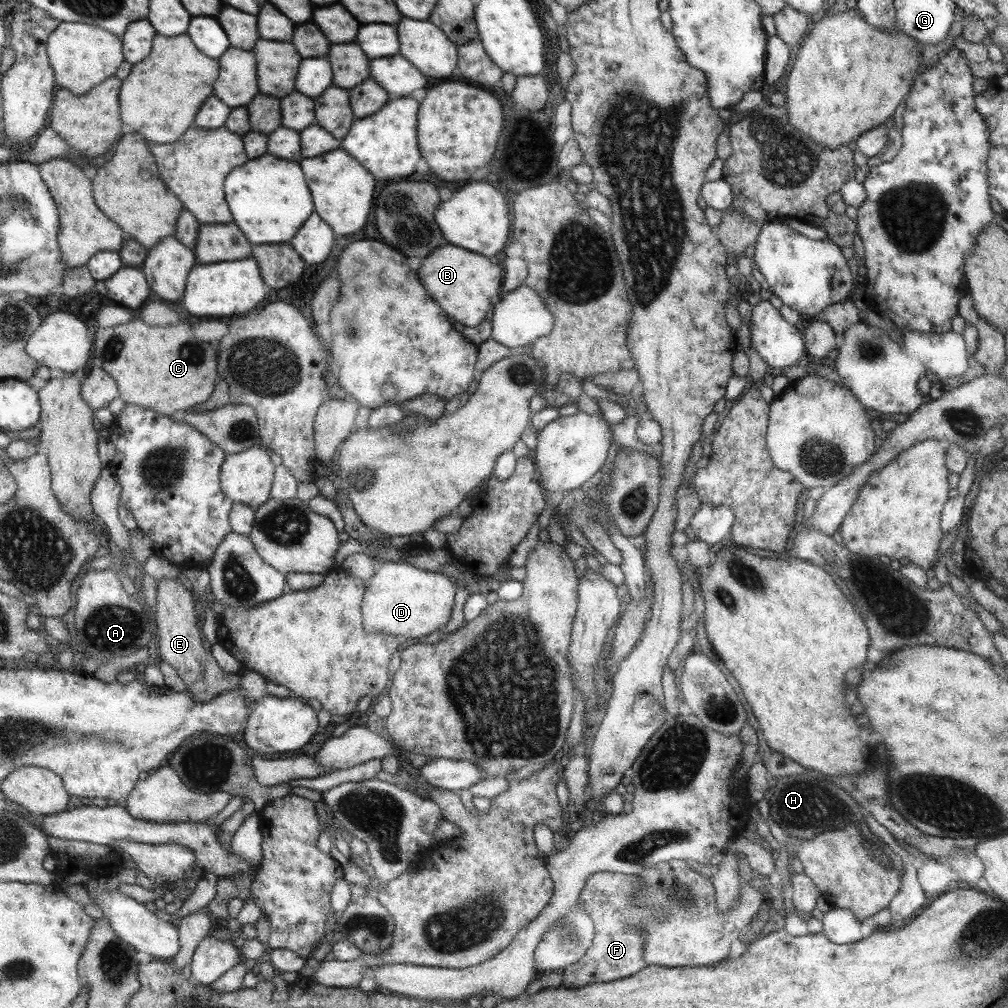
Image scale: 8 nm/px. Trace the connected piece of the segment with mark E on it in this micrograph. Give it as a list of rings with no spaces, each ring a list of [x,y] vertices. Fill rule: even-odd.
[[[160,578],[156,583],[152,617],[157,627],[158,655],[161,660],[175,669],[186,686],[185,692],[193,700],[211,700],[222,692],[236,691],[240,685],[238,673],[225,672],[201,646],[201,634],[193,610],[193,596],[185,590],[185,586],[173,582],[173,579]]]

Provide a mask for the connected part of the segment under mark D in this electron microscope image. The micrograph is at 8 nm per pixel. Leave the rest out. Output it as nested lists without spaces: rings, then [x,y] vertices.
[[[405,561],[383,562],[380,568],[366,583],[364,600],[360,604],[363,610],[364,632],[385,632],[397,636],[402,642],[410,642],[414,638],[427,636],[433,630],[440,630],[441,626],[449,620],[451,604],[453,604],[453,592],[455,586],[447,580],[447,576],[429,572],[428,570],[415,568]]]

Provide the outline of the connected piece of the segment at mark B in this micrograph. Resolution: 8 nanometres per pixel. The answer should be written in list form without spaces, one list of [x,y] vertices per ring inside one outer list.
[[[441,246],[437,252],[429,254],[429,260],[423,260],[421,272],[421,284],[427,289],[427,293],[449,316],[463,324],[463,326],[477,326],[485,312],[491,306],[491,298],[499,294],[503,272],[499,266],[491,264],[487,258],[479,253],[473,254],[467,249],[451,246]]]

